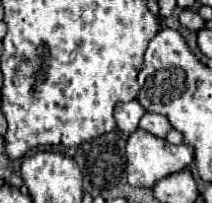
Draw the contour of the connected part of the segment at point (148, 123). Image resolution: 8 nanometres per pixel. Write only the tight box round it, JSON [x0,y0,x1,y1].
[139,112,171,138]

